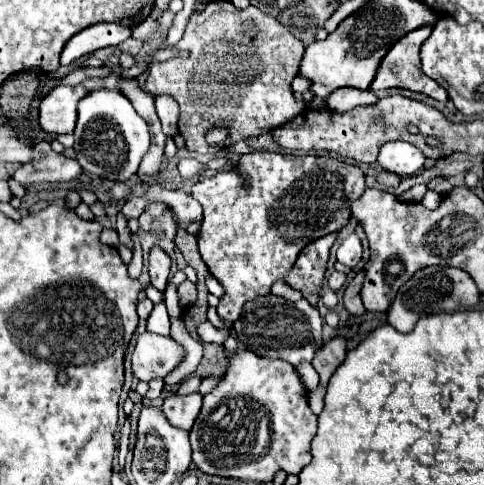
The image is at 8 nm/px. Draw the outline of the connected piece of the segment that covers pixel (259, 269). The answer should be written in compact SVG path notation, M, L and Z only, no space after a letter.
M254 151L240 157L240 169L242 175L250 177L250 189L244 189L242 175L234 169L218 171L216 175L206 177L192 187L192 197L204 207L202 237L198 231L198 249L202 251L202 259L208 271L226 291L220 299L218 315L228 323L234 323L240 317L246 301L268 295L272 283L288 275L298 259L298 253L308 243L346 227L350 221L350 203L358 199L366 187L364 173L358 165L350 165L334 157L302 157Z

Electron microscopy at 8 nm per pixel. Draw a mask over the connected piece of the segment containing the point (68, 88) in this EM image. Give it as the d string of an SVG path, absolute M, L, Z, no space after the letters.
M58 85L40 103L40 127L48 133L74 133L78 101L88 95L80 85Z

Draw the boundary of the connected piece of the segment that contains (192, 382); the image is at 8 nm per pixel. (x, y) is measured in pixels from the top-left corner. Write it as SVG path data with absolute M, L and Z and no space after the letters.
M190 375L186 381L182 381L182 383L180 383L180 389L178 389L178 393L180 393L180 395L188 395L188 393L194 393L194 391L198 391L198 387L200 387L200 381L202 381L202 377L198 377L198 375Z

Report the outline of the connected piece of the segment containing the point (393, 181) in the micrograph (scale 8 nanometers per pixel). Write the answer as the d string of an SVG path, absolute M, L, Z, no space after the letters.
M380 171L376 179L378 179L378 183L380 183L382 187L398 187L400 181L402 181L400 175L396 175L396 173L388 173L388 171Z

